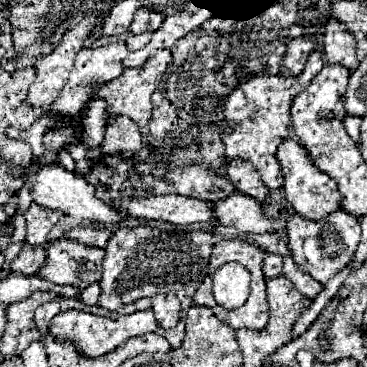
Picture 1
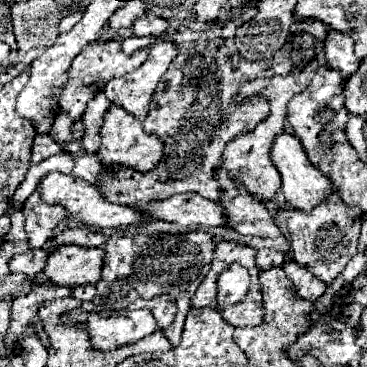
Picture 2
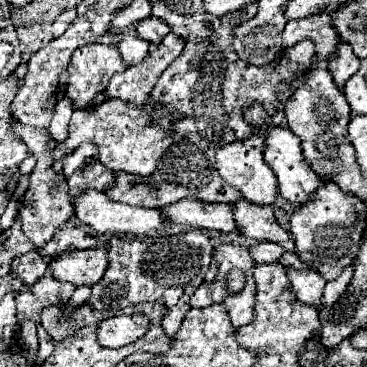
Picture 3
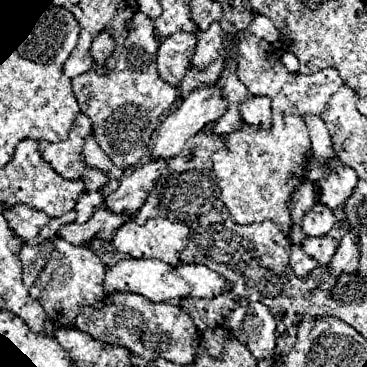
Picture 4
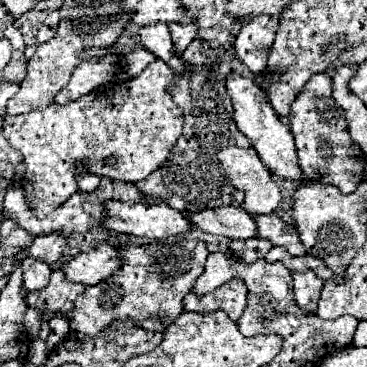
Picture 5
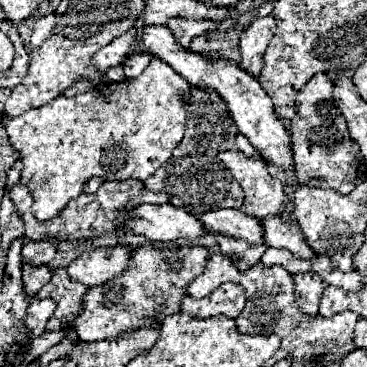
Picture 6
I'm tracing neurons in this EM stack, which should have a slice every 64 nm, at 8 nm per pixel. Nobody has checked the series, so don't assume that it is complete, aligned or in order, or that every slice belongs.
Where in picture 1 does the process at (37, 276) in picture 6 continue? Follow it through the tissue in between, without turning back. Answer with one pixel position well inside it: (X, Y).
(29, 262)

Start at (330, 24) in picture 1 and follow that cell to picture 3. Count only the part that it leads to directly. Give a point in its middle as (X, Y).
(347, 63)

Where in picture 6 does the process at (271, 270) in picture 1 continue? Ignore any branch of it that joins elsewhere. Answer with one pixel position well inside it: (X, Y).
(244, 256)

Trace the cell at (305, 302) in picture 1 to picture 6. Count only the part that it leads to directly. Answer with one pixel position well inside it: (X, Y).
(271, 308)

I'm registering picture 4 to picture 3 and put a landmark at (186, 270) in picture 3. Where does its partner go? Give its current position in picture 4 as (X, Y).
(113, 134)

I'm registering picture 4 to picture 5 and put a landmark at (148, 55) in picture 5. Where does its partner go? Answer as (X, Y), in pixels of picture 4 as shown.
(308, 232)

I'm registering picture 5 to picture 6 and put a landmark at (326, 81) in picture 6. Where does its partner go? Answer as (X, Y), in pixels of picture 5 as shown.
(326, 81)

